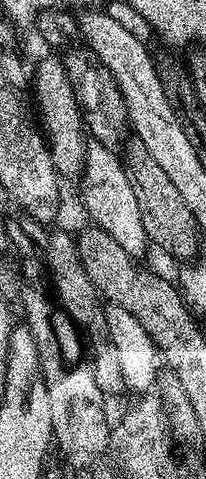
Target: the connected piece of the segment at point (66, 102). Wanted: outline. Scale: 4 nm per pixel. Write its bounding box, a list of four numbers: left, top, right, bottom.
[31,57,87,176]

